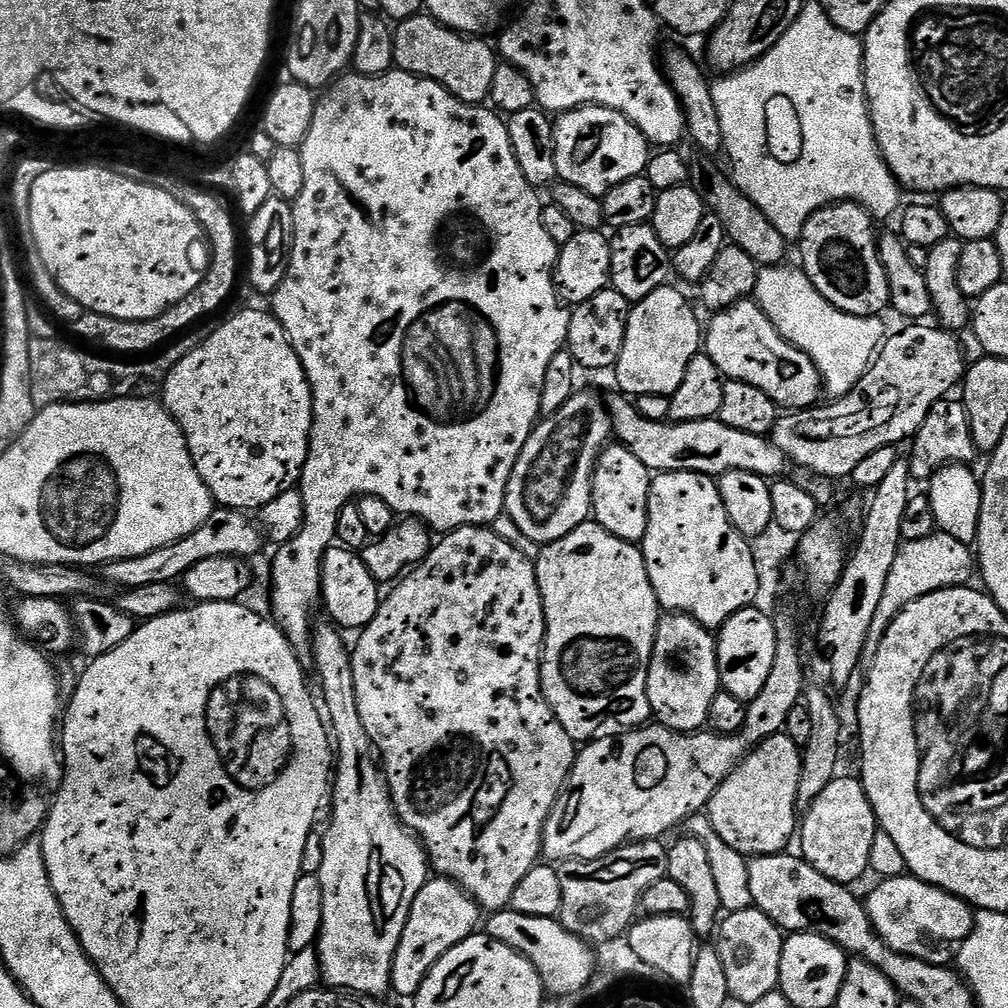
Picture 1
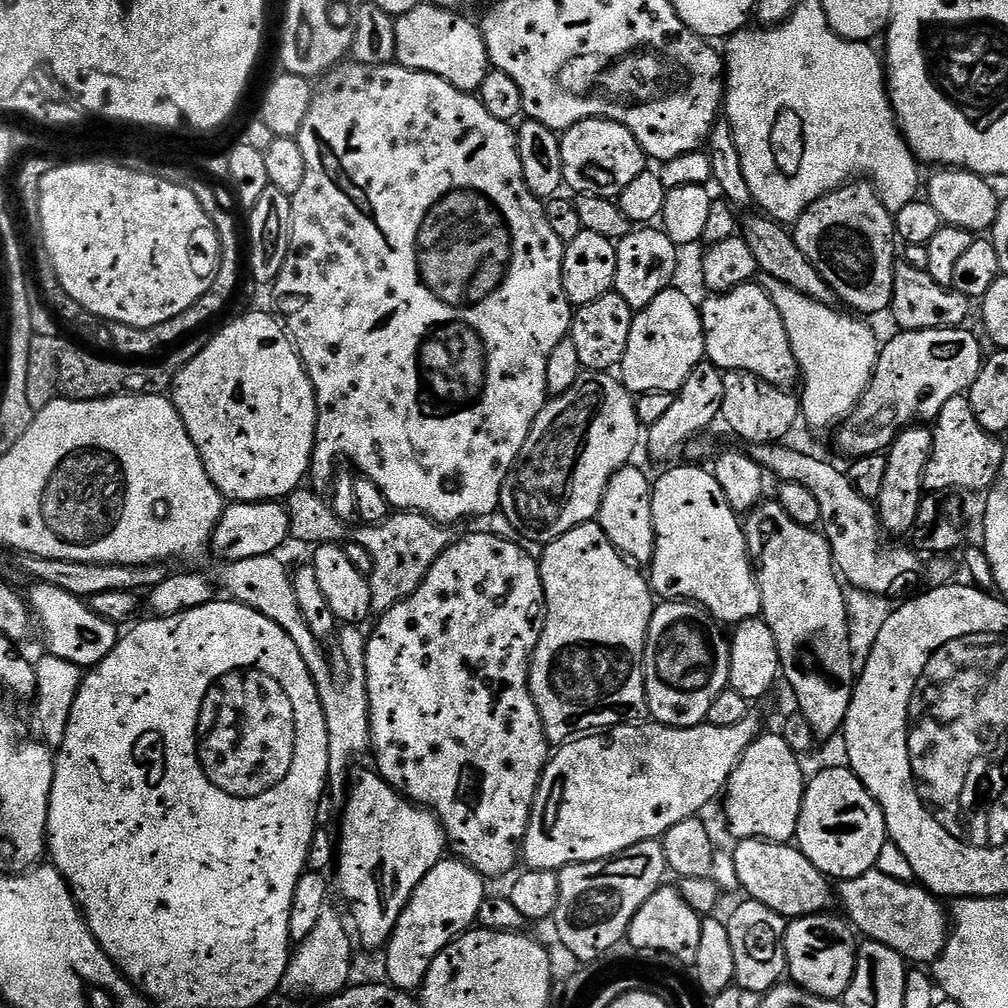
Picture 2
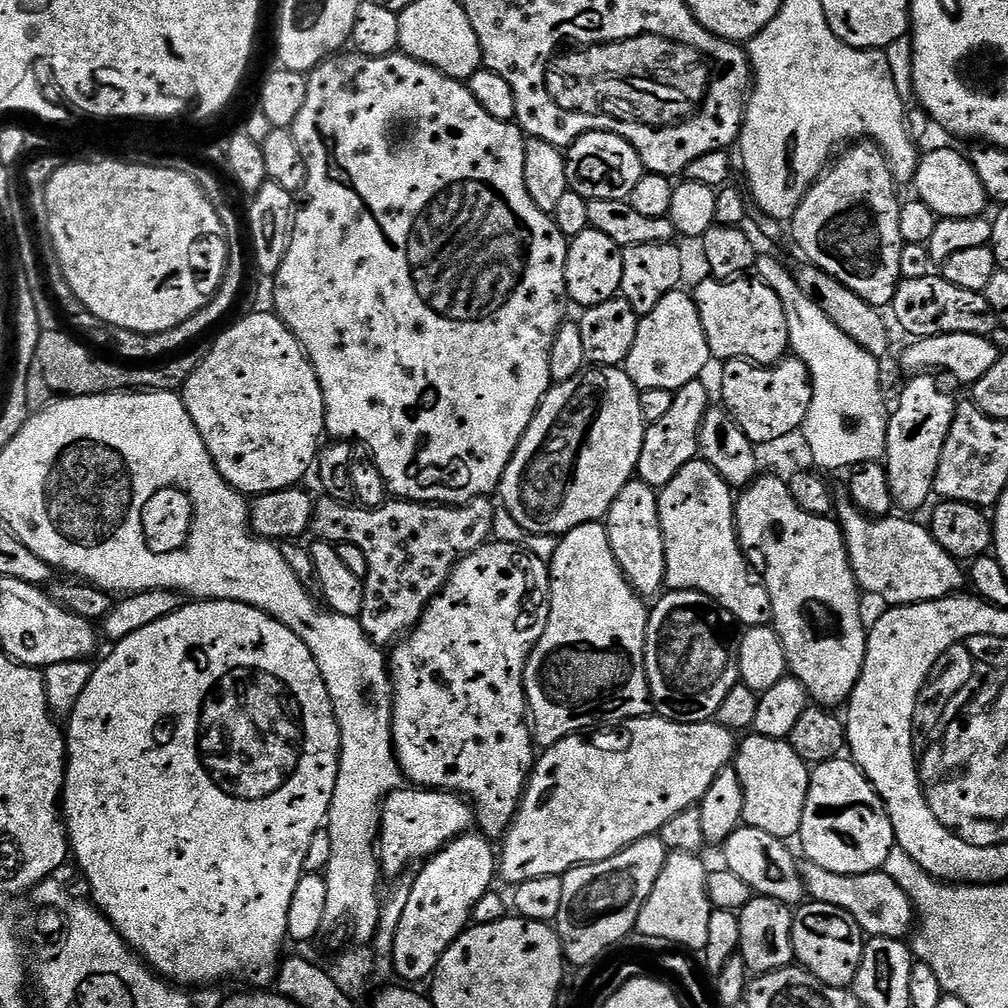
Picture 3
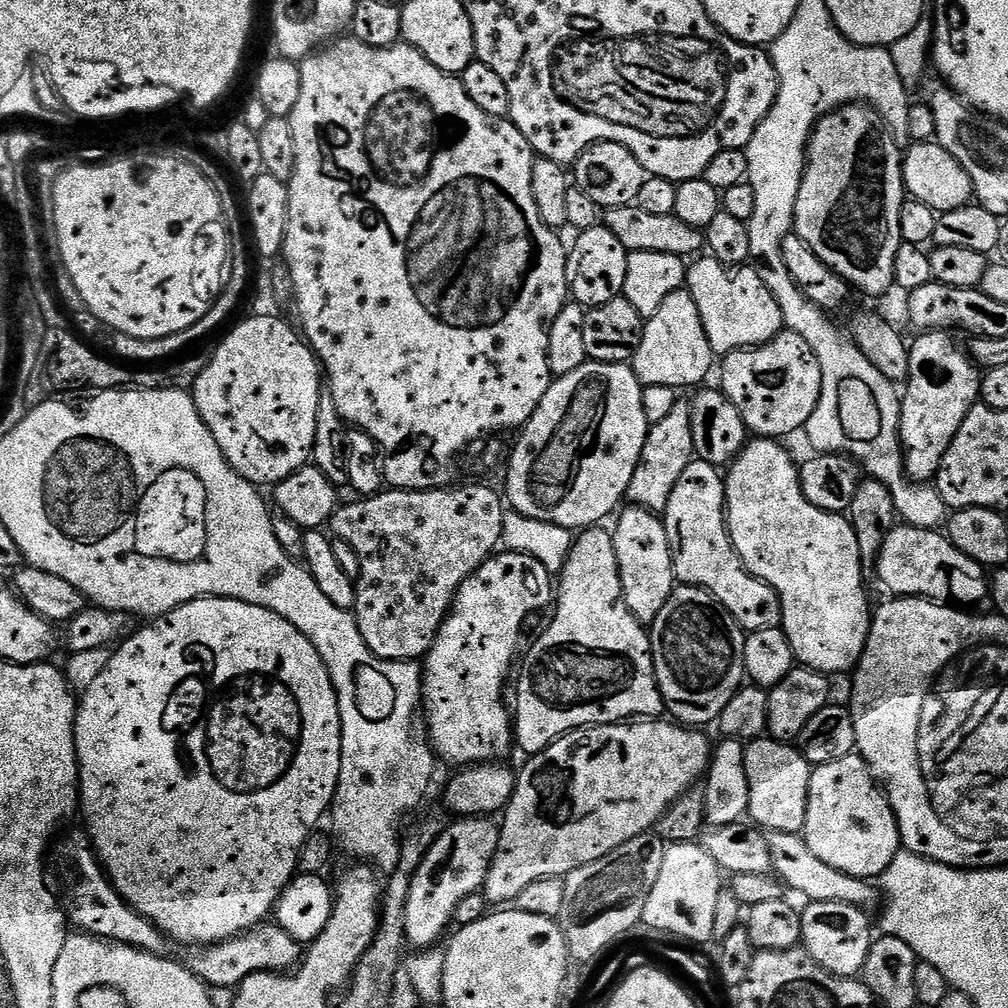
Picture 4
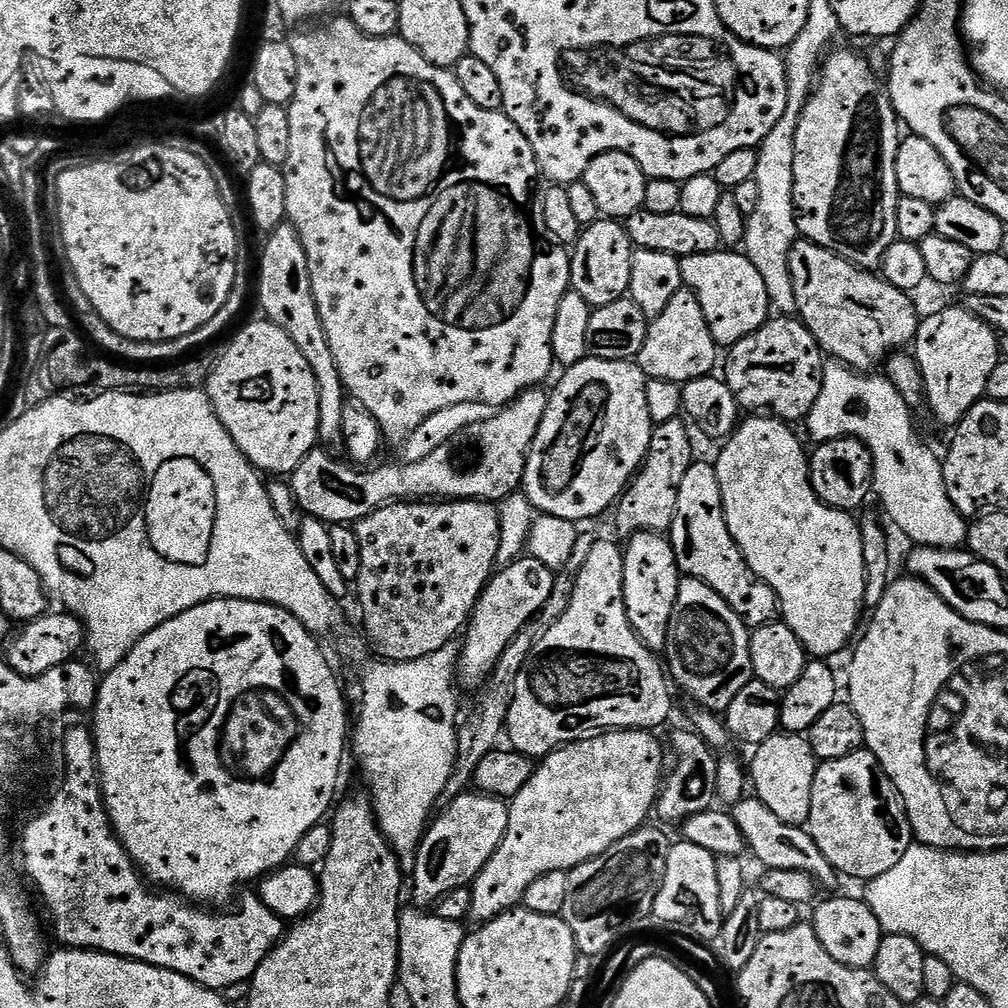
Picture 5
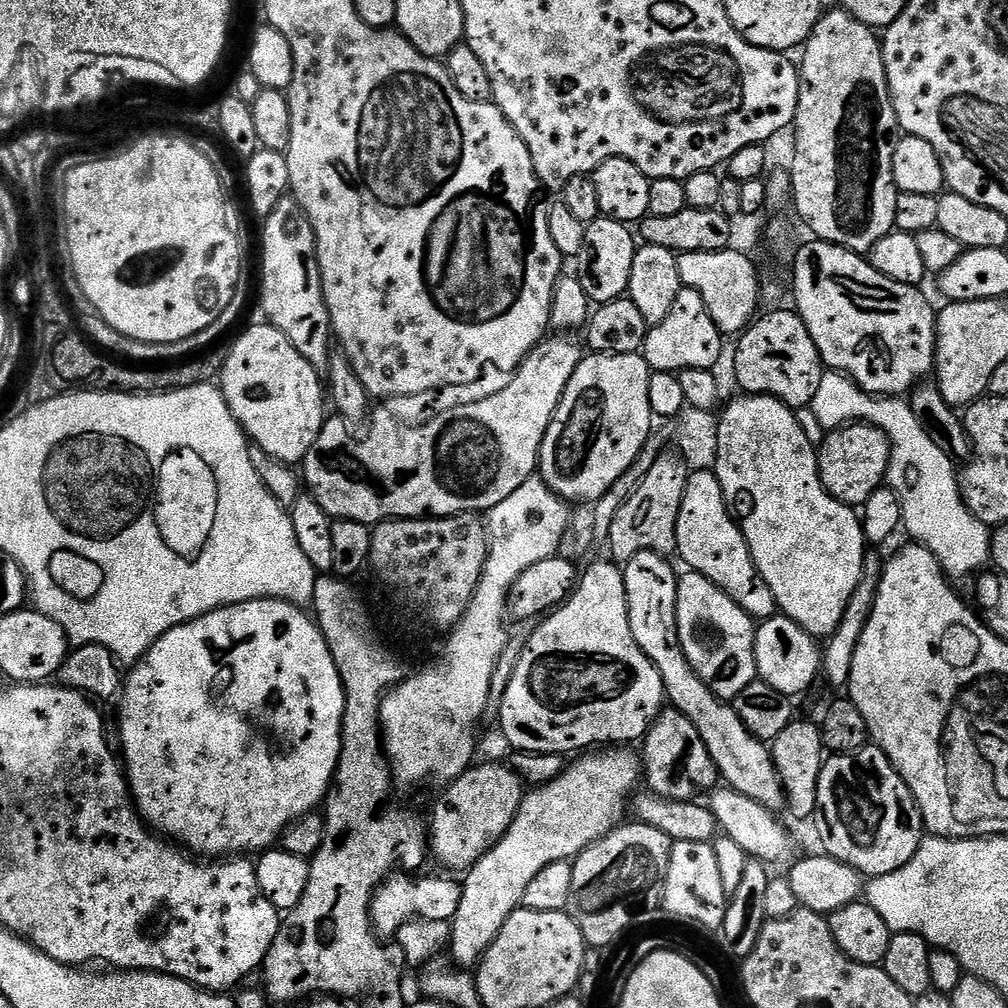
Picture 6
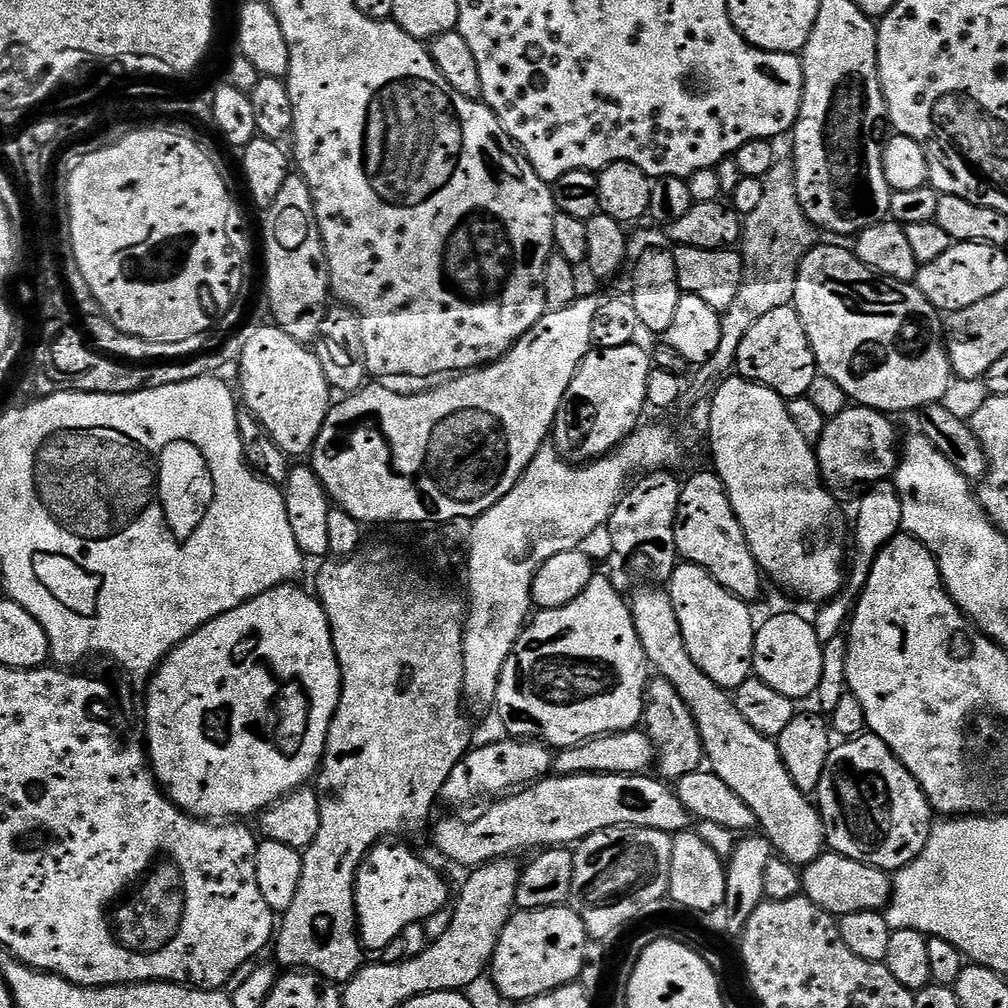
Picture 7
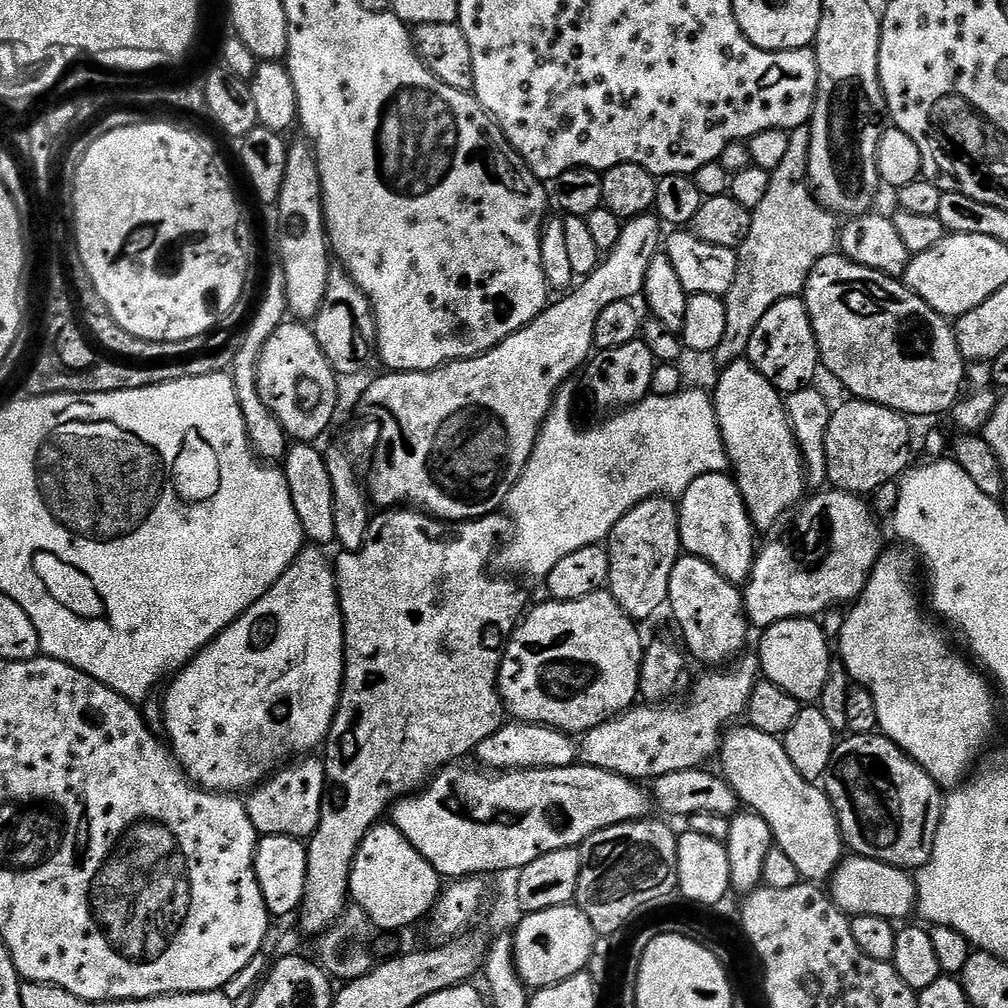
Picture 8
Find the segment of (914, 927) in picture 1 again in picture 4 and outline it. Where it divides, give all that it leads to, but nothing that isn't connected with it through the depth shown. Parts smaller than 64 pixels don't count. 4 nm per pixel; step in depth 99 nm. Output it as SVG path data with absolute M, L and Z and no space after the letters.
M768 832L768 845L772 858L772 872L783 880L789 889L801 892L805 901L846 902L855 908L872 910L878 904L878 888L875 883L859 880L856 876L842 874L842 870L834 870L834 866L826 866L822 858L818 858L808 849L803 835L799 832Z

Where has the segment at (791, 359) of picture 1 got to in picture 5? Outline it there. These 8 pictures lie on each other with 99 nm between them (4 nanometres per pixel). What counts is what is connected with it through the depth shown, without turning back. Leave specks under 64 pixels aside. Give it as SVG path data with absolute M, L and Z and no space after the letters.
M721 250L710 254L694 254L685 256L680 261L684 287L692 289L702 306L702 314L706 314L706 326L710 326L710 334L718 346L731 346L742 342L754 330L758 330L770 318L770 301L766 294L766 282L762 282L762 274L754 267L747 256L736 250Z

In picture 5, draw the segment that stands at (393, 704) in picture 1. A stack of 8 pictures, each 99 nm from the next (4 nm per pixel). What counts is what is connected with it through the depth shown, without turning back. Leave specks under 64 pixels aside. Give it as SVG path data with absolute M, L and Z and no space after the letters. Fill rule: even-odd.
M525 555L511 564L503 565L493 575L480 593L480 601L463 633L460 659L458 661L458 680L468 688L483 689L488 675L494 670L498 658L502 658L502 650L510 646L514 634L526 626L526 622L550 598L550 590L556 585L557 577L553 569L538 562L533 556ZM501 571L501 572L500 572ZM468 632L468 633L467 633Z

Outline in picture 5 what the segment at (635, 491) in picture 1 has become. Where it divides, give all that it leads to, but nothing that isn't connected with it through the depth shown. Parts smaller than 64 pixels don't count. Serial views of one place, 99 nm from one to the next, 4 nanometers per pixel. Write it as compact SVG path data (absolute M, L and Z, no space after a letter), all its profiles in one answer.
M635 532L627 537L623 554L624 601L630 626L653 654L663 653L668 641L670 614L674 614L674 602L682 579L671 539L659 532Z

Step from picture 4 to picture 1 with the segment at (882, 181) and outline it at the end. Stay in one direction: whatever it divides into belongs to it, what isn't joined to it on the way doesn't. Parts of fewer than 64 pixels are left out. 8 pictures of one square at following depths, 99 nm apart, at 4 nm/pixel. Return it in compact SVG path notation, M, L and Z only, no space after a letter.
M834 203L818 209L798 239L802 271L814 282L822 298L846 314L880 316L883 308L889 307L888 279L886 270L882 270L875 226L873 216L862 205Z

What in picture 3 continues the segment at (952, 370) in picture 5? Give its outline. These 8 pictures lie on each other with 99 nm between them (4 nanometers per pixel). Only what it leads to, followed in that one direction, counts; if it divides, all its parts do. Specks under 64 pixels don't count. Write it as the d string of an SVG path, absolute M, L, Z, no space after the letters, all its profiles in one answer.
M916 374L912 381L900 392L900 401L896 408L891 409L886 430L886 450L884 452L883 466L888 474L889 492L892 503L901 513L916 514L919 508L928 504L928 499L933 499L938 474L938 462L942 462L942 446L946 446L946 438L950 434L950 426L954 422L957 397L952 397L932 374Z

